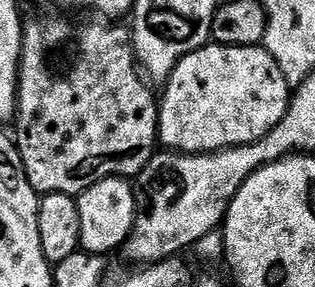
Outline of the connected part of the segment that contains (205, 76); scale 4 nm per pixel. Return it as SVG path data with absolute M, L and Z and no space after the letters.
M208 43L195 50L175 66L171 78L164 85L165 97L159 100L157 131L166 149L174 152L200 154L222 152L225 148L238 148L244 144L256 144L287 114L291 99L291 85L284 77L280 64L263 46L223 46Z

